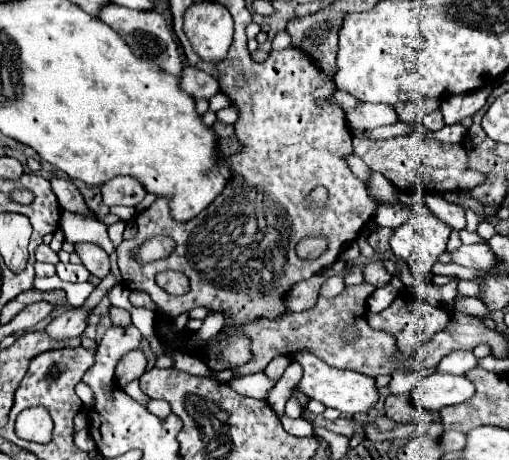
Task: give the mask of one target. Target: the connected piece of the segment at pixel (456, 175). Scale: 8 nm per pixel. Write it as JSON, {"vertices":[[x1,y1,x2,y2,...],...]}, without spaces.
{"vertices":[[421,131,409,135,399,135,393,139,353,139,355,153,369,165,369,169,385,175,401,191,425,189,427,193,443,191,465,191,465,187,475,187,485,179,481,171,467,169,467,153,459,143,441,143,427,137]]}

